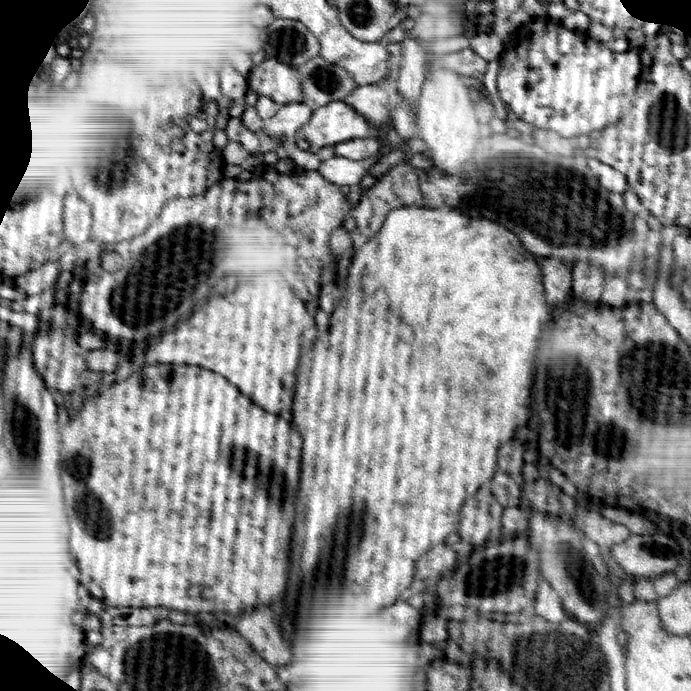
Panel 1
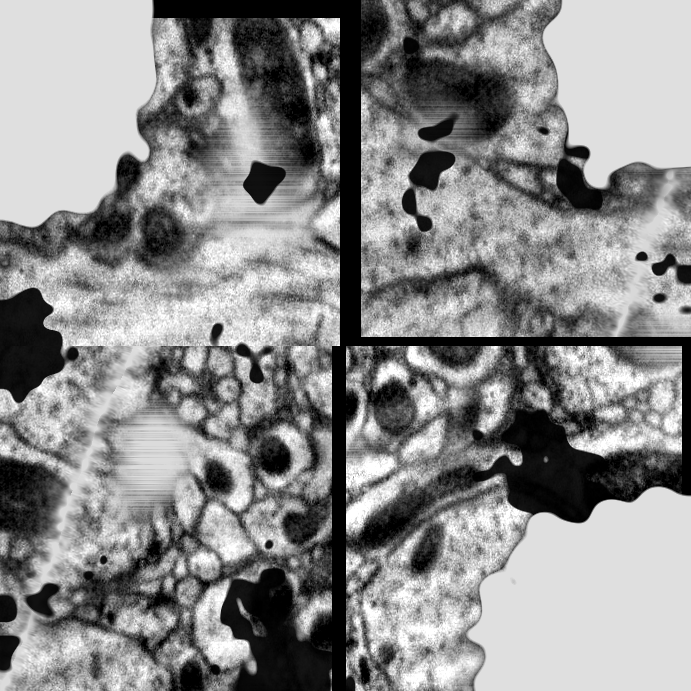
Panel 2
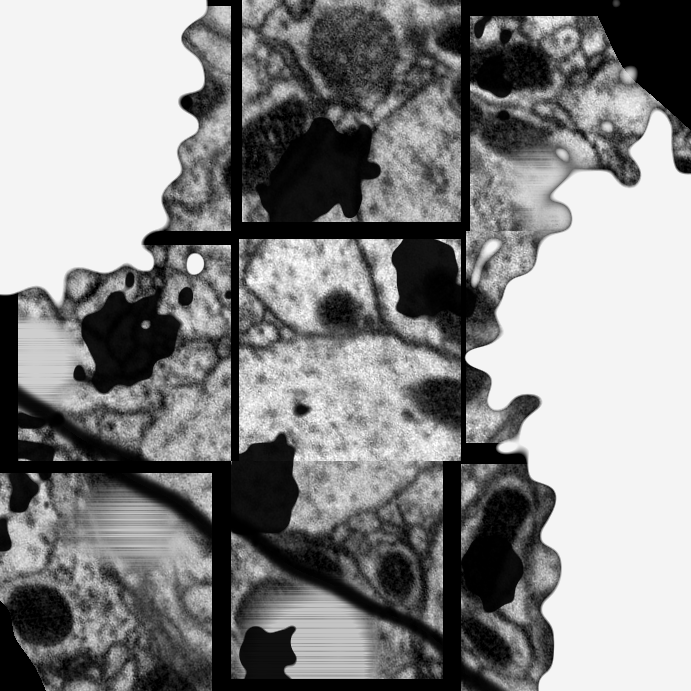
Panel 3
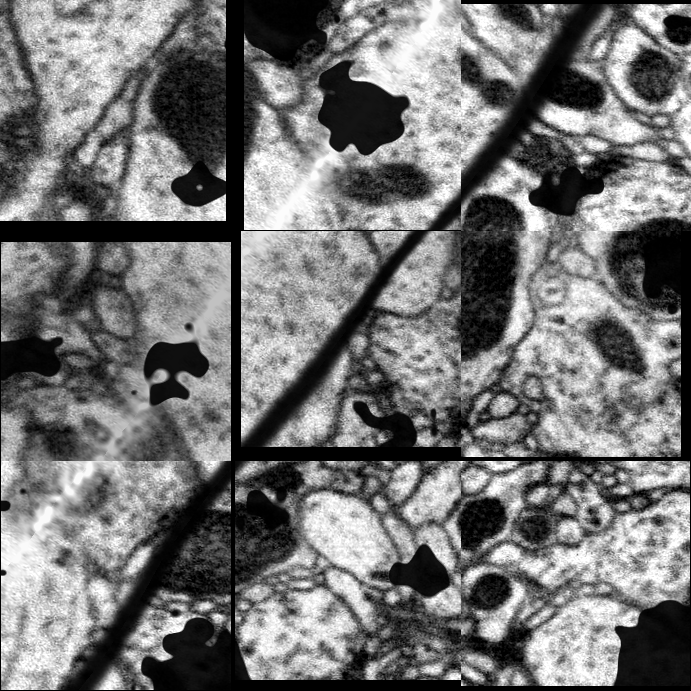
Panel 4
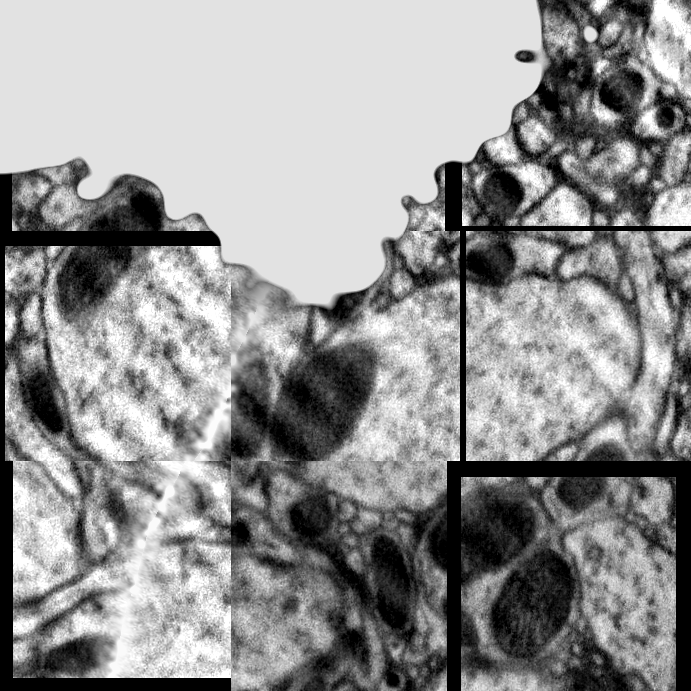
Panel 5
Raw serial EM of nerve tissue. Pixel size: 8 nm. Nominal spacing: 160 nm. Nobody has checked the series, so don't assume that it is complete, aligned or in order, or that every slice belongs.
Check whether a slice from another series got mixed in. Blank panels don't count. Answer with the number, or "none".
none

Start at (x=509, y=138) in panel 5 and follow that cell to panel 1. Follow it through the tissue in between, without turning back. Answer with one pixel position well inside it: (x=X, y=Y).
(x=332, y=124)

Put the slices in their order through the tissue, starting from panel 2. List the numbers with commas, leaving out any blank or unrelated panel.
2, 4, 1, 3, 5

